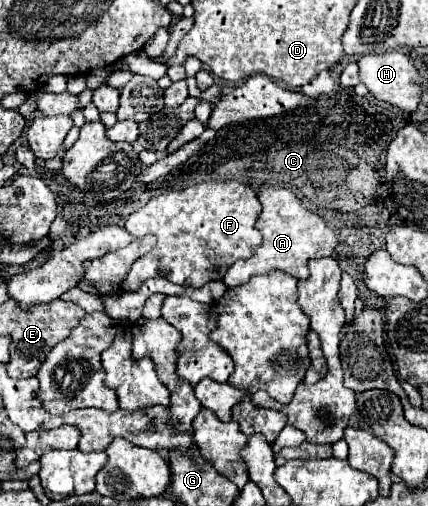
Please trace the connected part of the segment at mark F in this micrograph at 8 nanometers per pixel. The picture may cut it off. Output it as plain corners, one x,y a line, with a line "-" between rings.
236,180
202,182
152,198
144,208
128,216
126,230
136,238
154,234
158,242
130,266
122,290
136,292
148,278
156,276
164,276
184,288
200,288
212,280
222,280
236,260
248,258
252,248
262,242
262,234
254,228
260,210
256,192

